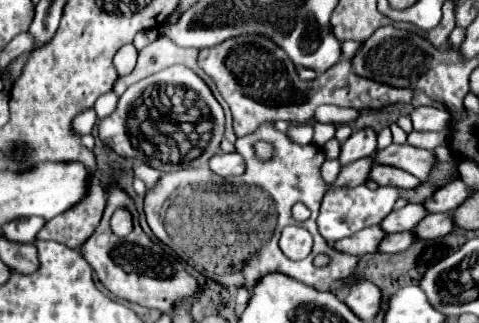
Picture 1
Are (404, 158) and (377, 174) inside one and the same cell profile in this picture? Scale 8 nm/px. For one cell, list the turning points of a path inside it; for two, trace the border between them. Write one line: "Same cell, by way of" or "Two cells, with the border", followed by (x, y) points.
Two cells, with the border (376, 164), (381, 163), (402, 168), (405, 172), (416, 176), (422, 183)

